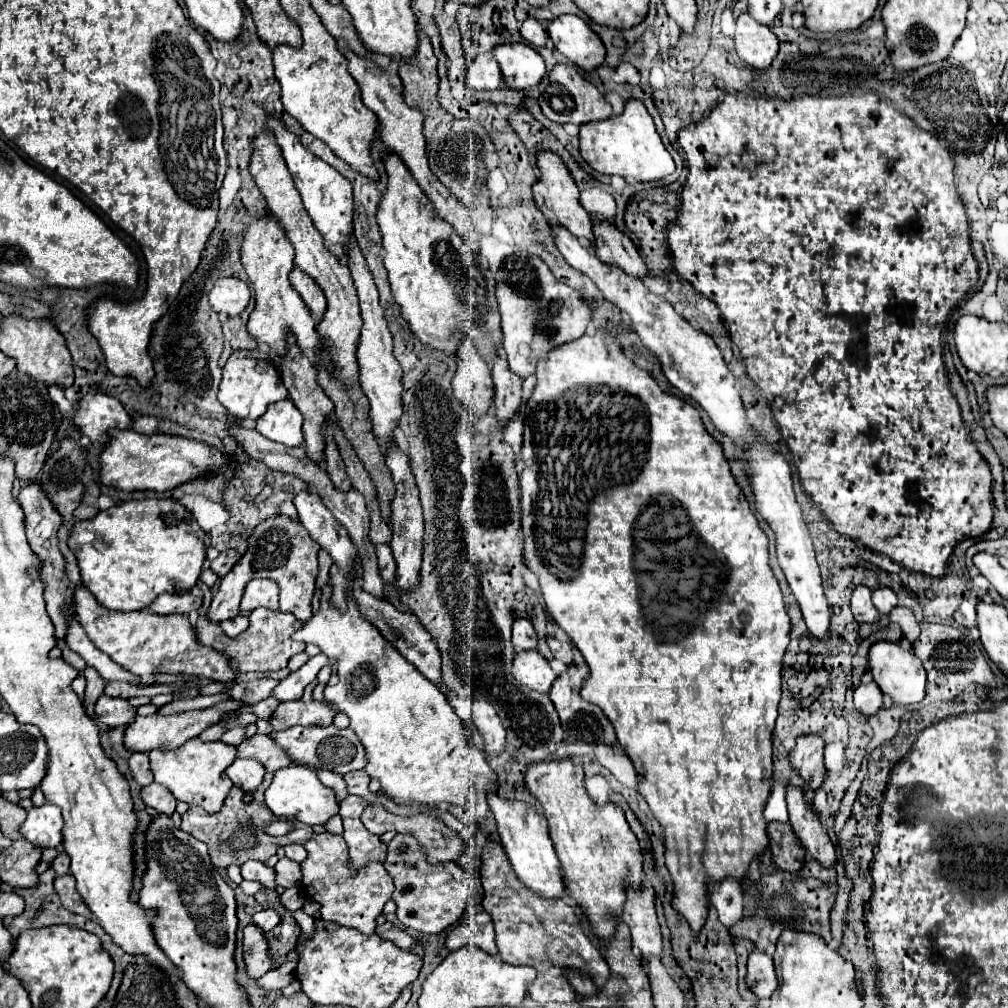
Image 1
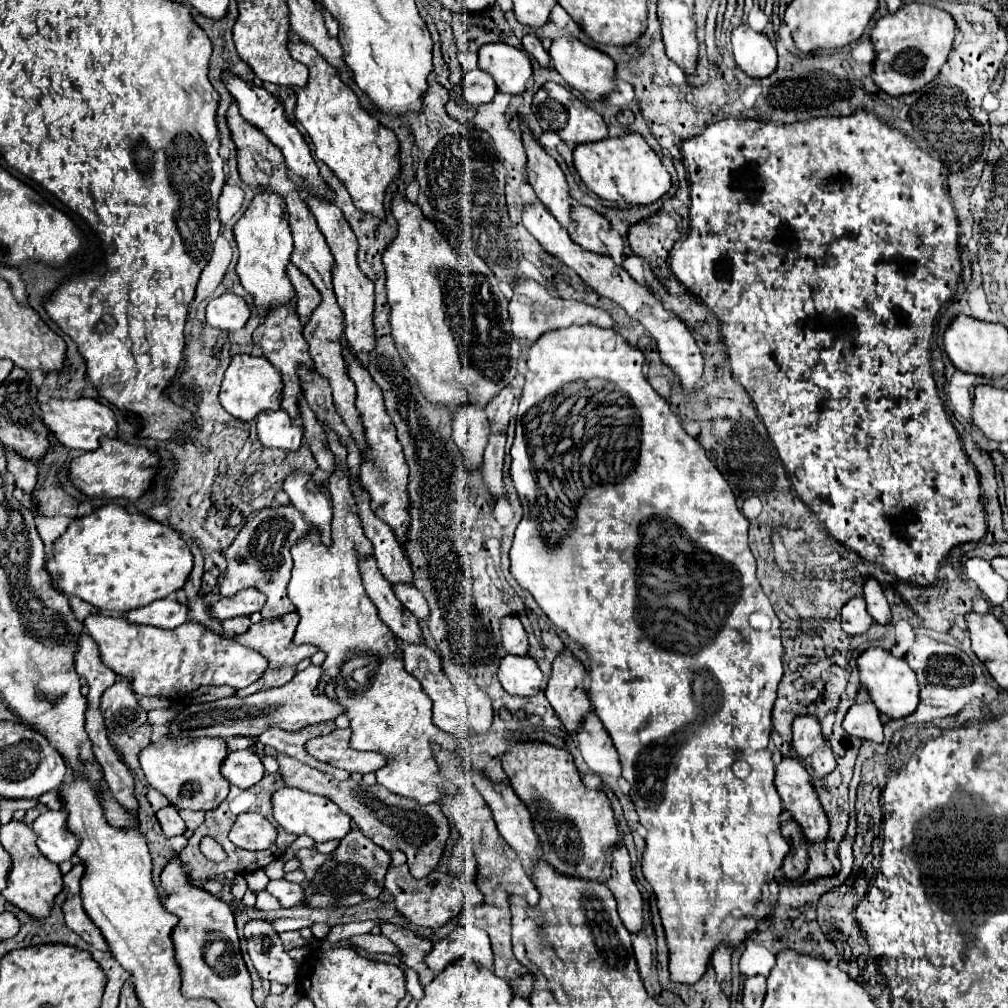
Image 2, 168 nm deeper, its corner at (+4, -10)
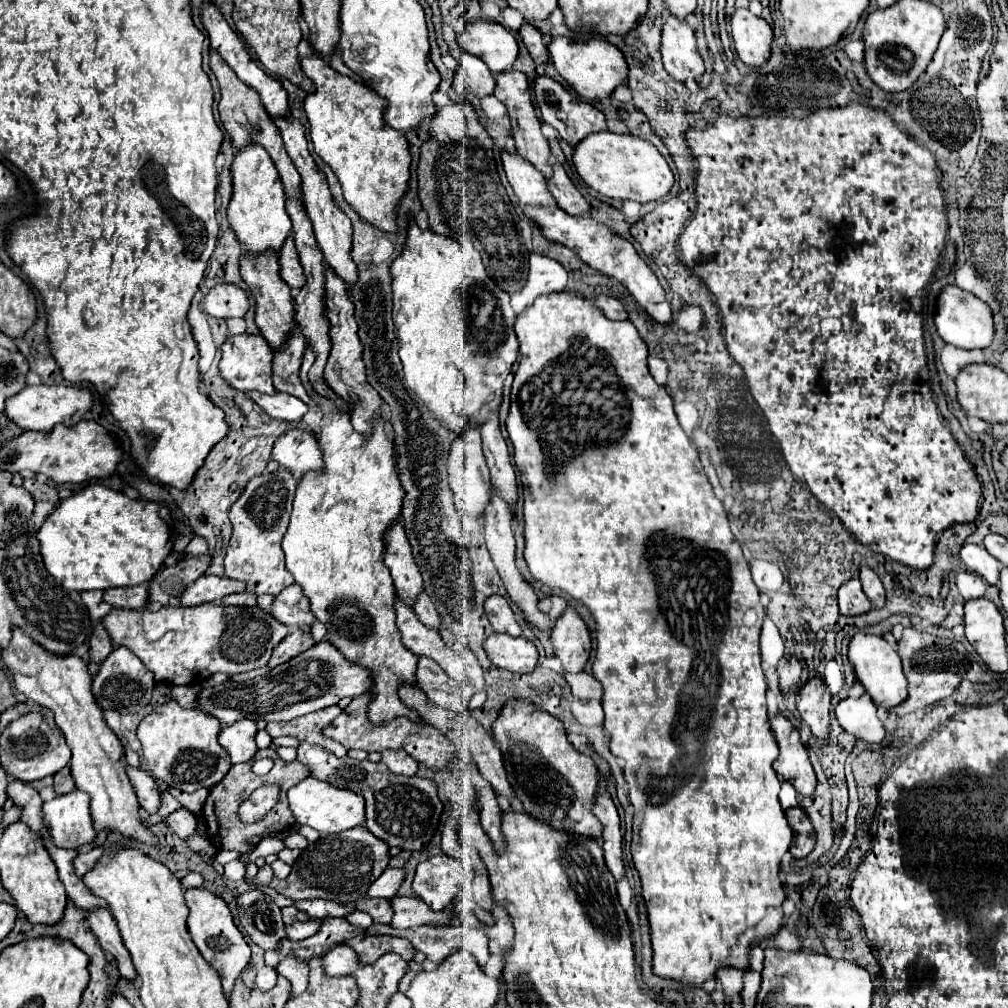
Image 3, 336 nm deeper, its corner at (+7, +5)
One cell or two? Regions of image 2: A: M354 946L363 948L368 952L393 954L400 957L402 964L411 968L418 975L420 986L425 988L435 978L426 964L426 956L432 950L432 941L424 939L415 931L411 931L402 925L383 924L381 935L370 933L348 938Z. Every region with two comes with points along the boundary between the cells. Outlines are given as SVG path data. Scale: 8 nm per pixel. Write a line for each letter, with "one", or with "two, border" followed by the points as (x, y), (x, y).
A: two, border (381, 935), (387, 937), (398, 948), (399, 955)

